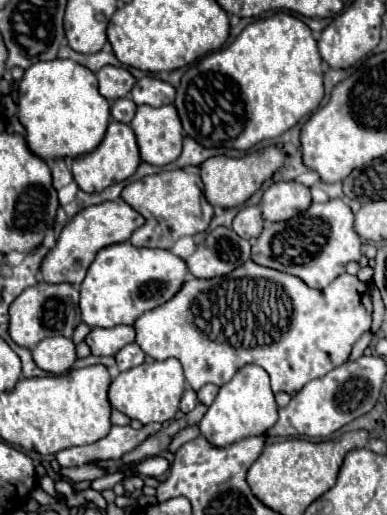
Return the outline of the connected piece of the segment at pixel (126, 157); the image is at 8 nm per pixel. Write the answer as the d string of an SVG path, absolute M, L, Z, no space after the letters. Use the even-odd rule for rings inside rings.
M112 120L110 126L108 126L106 136L98 144L98 148L94 148L92 152L88 152L84 156L74 158L74 162L72 162L72 174L74 174L76 184L84 192L102 192L110 184L122 182L126 178L130 178L136 172L138 164L140 164L140 150L138 150L138 144L134 142L132 128L128 124Z

